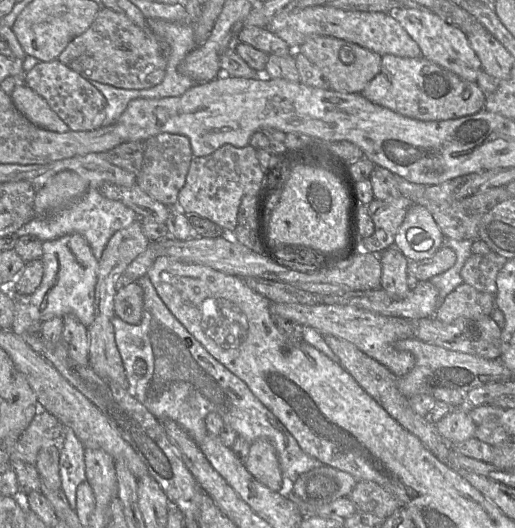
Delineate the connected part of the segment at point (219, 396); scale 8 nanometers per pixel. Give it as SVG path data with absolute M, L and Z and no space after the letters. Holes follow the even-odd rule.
M147 275L136 282L143 290L141 321L130 324L115 316L112 324L115 342L130 383L129 391L149 412L159 420L171 419L178 423L198 445L208 434L206 416L210 412L218 413L224 424L250 444L260 438L267 439L275 448L283 477L292 482L302 474L324 465L306 454L249 387L186 330L159 297ZM137 359L143 359L147 364L143 376L137 376L134 372Z

